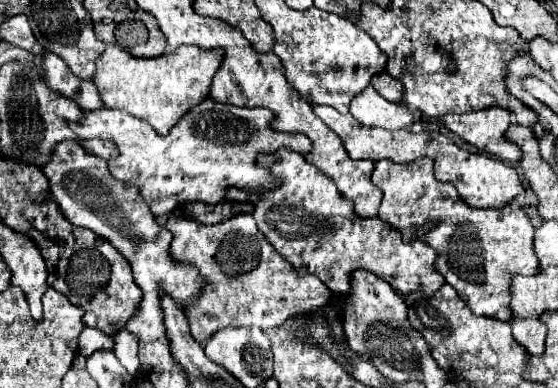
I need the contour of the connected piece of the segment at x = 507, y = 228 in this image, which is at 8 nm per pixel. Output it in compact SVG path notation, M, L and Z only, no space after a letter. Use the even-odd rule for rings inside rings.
M429 157L415 159L411 163L393 163L393 161L377 161L373 169L373 183L383 191L383 201L379 207L379 217L387 221L393 229L403 233L403 239L421 239L429 243L437 251L437 271L445 277L445 281L455 287L457 295L467 303L467 307L475 315L493 317L499 321L509 321L509 283L515 273L519 275L535 275L537 273L537 257L533 253L533 225L529 217L523 213L521 207L505 205L503 209L473 209L469 207L457 189L451 183L441 183L433 175L433 161ZM425 223L435 223L435 227L425 233L417 235L417 227Z

